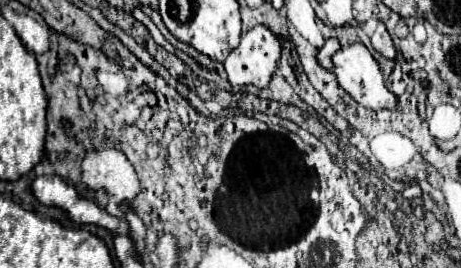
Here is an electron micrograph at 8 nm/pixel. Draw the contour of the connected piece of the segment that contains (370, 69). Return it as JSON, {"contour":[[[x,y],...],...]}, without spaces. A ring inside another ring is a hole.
{"contour":[[[352,43],[348,47],[342,47],[338,53],[334,53],[332,61],[334,61],[334,75],[336,75],[338,83],[360,105],[374,109],[374,111],[398,107],[398,97],[386,87],[386,81],[384,81],[384,75],[380,71],[378,61],[372,57],[372,53],[362,43]]]}

